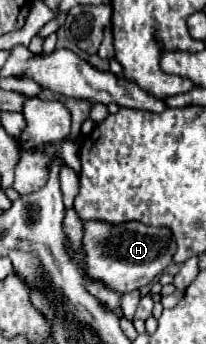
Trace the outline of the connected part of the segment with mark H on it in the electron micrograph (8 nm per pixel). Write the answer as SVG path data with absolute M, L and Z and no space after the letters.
M84 221L84 251L86 271L92 279L102 281L118 293L128 293L144 287L156 275L160 275L176 251L176 241L170 229L148 227L144 223L120 223L110 225L102 221Z

